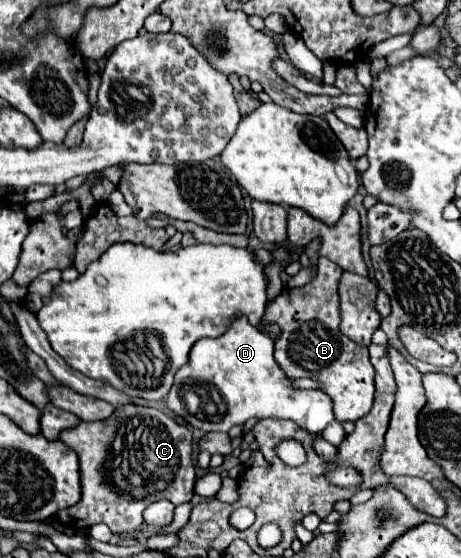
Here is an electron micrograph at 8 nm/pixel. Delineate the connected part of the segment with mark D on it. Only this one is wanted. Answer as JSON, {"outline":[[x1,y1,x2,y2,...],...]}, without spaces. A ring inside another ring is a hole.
{"outline":[[240,316,232,322,232,328,220,338,204,338,198,340,192,346,188,362,178,370,176,384,172,386,168,400,168,408,182,416,190,426,202,430,202,432,228,432,232,426,244,426,248,420,266,420,266,418,280,418,280,420,292,420,300,428,308,432,322,432,332,420,332,400,326,396,322,390,312,388,312,390,296,390,292,388,292,378,284,374,284,370,276,364,274,358,274,342,272,338,254,328,246,316],[186,380,196,380,196,382,208,382,216,386,220,392,224,404,226,404,226,414,222,416,220,422,204,422,198,420,196,416,188,414,180,390]]}

